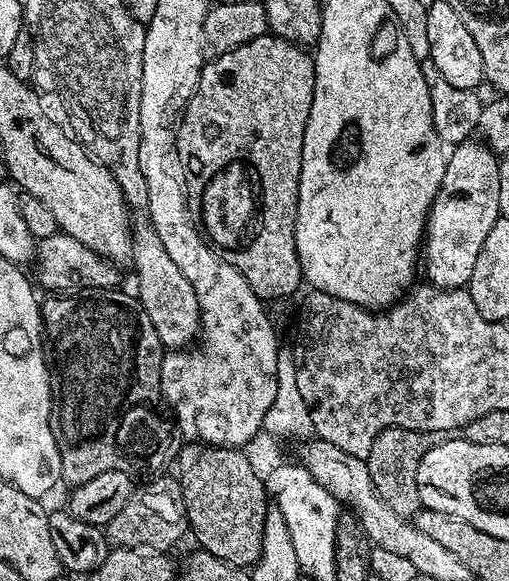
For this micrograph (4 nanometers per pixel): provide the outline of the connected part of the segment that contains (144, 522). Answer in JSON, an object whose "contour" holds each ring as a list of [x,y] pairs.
{"contour":[[[173,476],[162,477],[159,481],[150,481],[146,486],[135,488],[133,495],[120,507],[118,514],[104,527],[104,532],[111,546],[119,549],[136,549],[149,551],[151,553],[166,553],[181,539],[187,536],[188,522],[186,519],[186,508],[184,507],[184,495],[182,487]]]}

